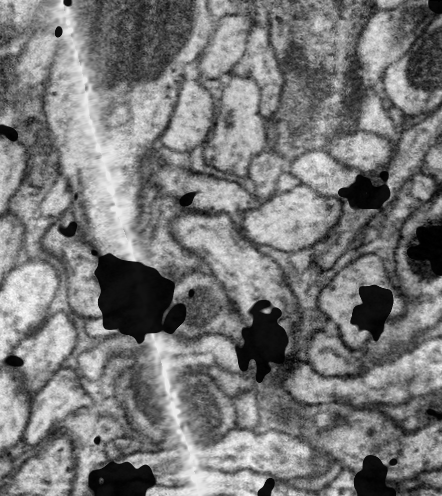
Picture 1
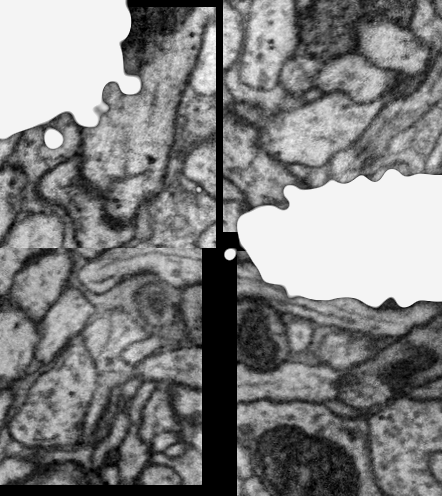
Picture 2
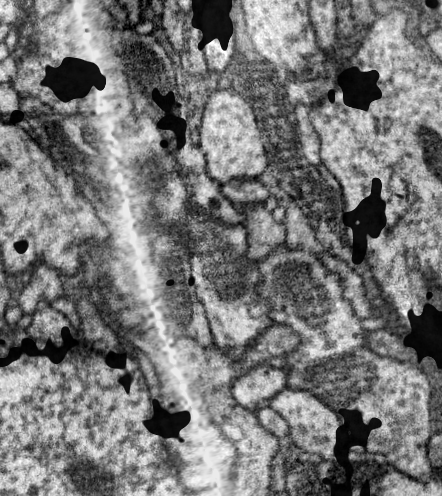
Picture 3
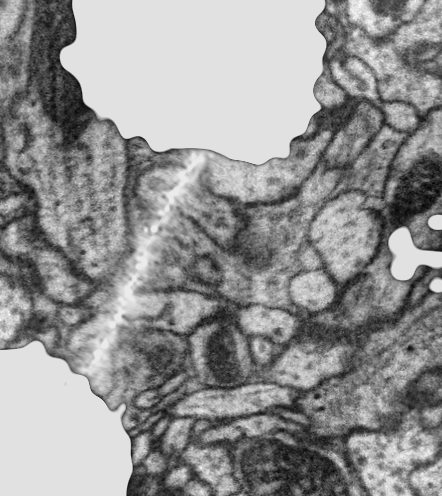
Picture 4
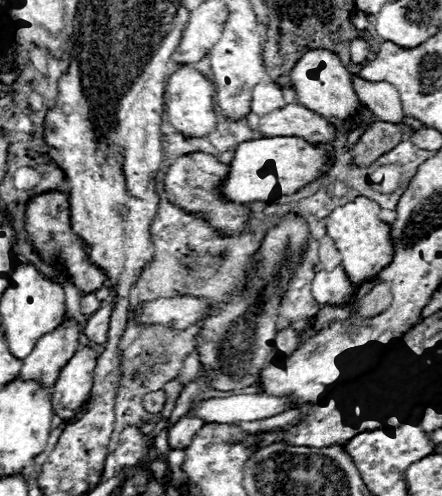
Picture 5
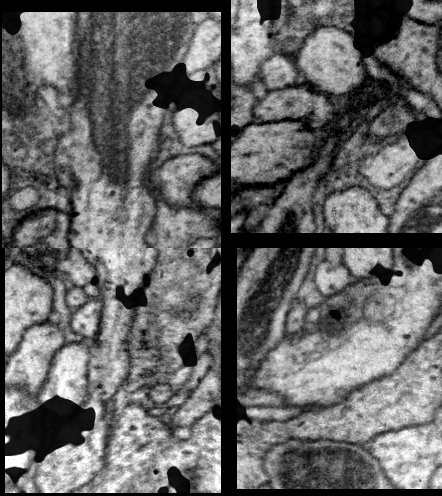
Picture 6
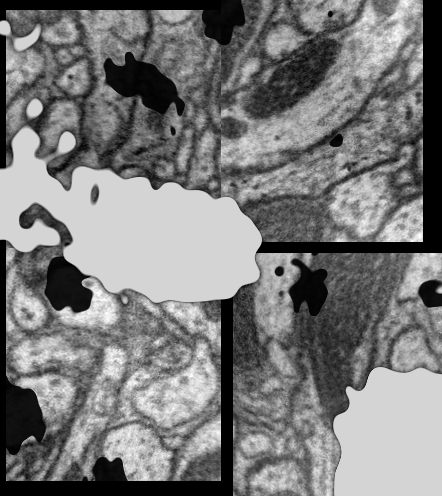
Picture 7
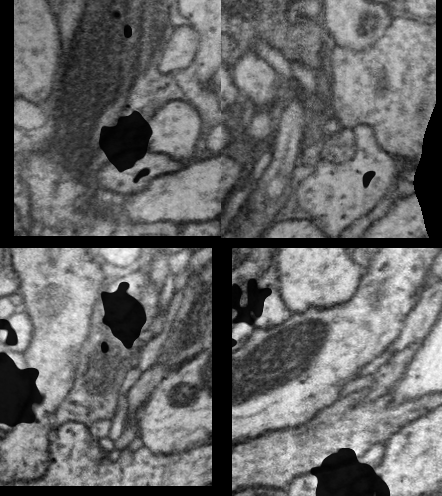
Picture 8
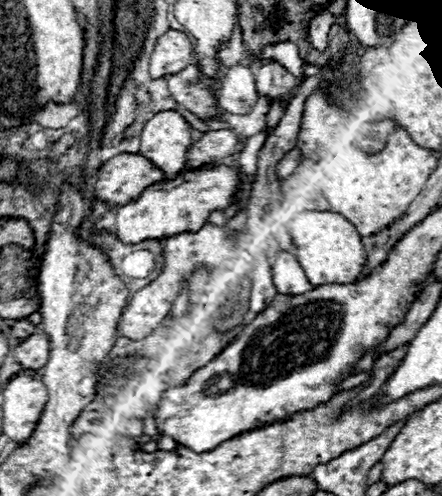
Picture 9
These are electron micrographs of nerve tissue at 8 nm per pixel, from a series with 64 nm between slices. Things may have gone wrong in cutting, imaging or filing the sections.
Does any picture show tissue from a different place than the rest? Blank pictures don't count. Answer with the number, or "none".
3

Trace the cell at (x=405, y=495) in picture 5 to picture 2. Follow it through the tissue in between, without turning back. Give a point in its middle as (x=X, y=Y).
(x=404, y=435)

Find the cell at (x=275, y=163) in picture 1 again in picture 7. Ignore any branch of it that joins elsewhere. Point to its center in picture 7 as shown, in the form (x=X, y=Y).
(x=29, y=308)

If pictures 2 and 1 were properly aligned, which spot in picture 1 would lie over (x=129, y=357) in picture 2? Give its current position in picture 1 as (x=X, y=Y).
(x=113, y=452)

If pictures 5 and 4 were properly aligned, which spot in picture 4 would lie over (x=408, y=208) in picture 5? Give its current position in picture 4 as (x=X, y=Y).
(x=393, y=194)

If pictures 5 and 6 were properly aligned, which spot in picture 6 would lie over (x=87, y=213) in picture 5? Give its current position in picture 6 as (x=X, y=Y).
(x=86, y=221)

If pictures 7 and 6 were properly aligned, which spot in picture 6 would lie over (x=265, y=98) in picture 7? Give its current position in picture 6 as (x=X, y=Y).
(x=313, y=335)

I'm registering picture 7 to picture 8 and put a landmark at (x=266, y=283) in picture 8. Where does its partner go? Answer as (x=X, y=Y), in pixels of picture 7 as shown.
(x=272, y=16)

